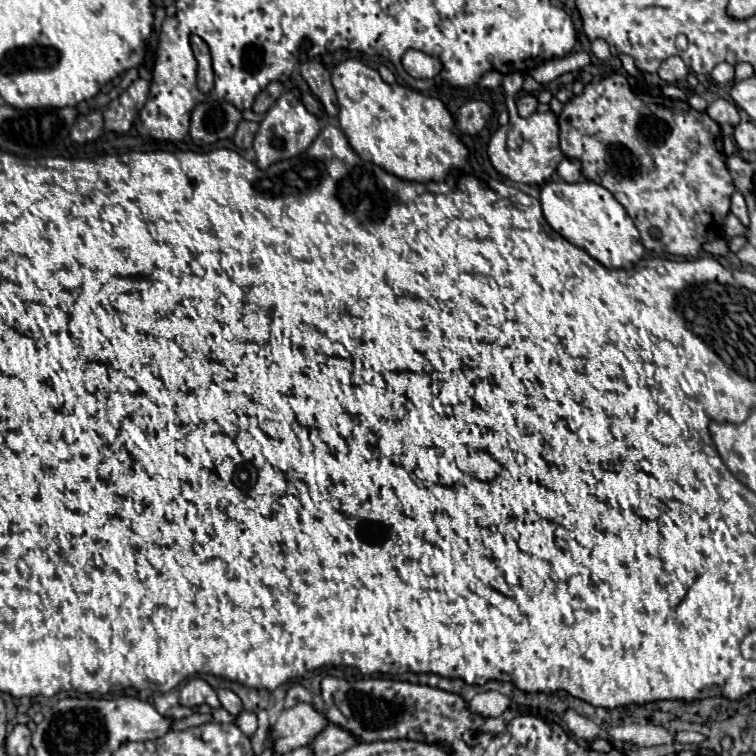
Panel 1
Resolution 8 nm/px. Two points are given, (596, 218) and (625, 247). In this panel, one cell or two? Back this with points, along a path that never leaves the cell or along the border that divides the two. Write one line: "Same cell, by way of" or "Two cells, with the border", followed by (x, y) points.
Same cell, by way of (615, 232)

